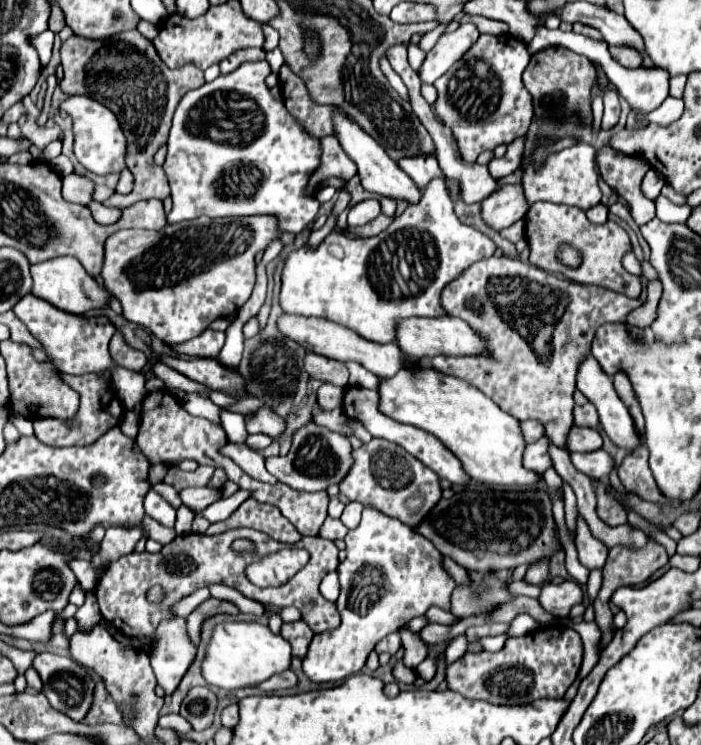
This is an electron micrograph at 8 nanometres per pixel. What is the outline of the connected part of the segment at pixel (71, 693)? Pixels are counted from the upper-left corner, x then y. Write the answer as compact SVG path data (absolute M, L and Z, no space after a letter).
M39 654L33 668L39 672L39 676L43 680L43 694L47 696L51 706L55 710L61 710L63 714L67 714L75 722L81 722L93 704L93 690L95 690L93 674L87 674L71 658L57 656L57 654Z

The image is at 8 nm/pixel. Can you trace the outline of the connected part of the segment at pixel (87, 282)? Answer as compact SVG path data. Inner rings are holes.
M59 256L59 258L51 258L47 262L35 264L35 266L31 266L31 274L33 274L33 294L63 312L79 316L79 314L87 314L89 310L99 310L99 308L109 306L111 292L101 288L95 282L95 278L91 278L83 270L81 262L71 256Z

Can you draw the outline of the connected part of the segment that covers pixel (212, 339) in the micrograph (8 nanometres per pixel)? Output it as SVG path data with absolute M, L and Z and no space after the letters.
M205 330L203 334L199 334L197 338L189 340L187 344L173 344L171 350L173 354L181 356L181 354L189 354L189 356L197 356L197 358L215 358L219 354L219 350L225 344L225 332L213 332L213 330Z

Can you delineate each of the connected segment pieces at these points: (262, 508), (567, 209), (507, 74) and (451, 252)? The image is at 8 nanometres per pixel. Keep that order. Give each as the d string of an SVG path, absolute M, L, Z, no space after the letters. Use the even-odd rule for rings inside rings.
M255 498L245 500L227 520L211 524L207 528L207 534L209 536L211 534L223 534L231 528L261 530L279 542L297 542L301 538L299 532L295 530L295 526L291 526L291 522L287 522L283 518L283 514L279 512L277 506L257 502Z
M537 202L525 214L525 234L527 234L527 240L531 244L529 262L539 266L541 270L559 272L567 280L573 280L579 284L597 284L597 286L615 290L619 294L625 294L629 298L639 298L639 294L643 290L641 280L637 276L629 274L621 264L621 258L627 252L631 252L631 242L629 242L627 232L619 224L615 224L611 220L607 220L605 224L593 224L587 220L585 212L581 208ZM561 242L569 242L583 252L583 264L579 270L571 270L571 268L557 262L555 250Z
M481 34L475 46L471 46L471 50L467 50L433 84L437 88L435 112L443 124L453 130L463 160L475 162L483 150L493 150L499 144L511 144L515 138L527 132L534 116L534 106L531 94L521 82L521 74L527 68L529 58L527 44L519 42L517 38L511 38L509 34Z
M433 178L419 206L407 206L379 236L353 240L331 232L317 248L293 250L281 270L283 312L327 318L377 344L395 340L397 318L443 316L439 294L467 266L493 256L495 244L483 232L465 226L453 212L453 198L443 178ZM405 258L399 284L399 260Z

